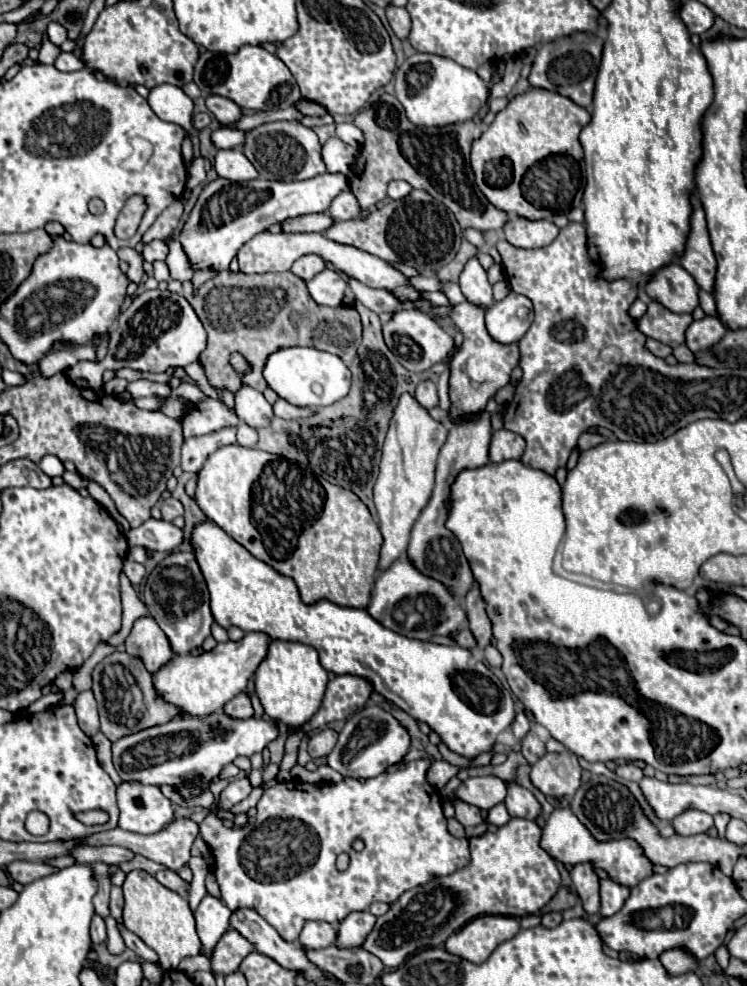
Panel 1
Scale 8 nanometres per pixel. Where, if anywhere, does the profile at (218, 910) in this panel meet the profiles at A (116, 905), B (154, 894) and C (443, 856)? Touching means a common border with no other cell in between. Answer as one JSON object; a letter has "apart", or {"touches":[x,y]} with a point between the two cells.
{"A":"apart","B":{"touches":[197,932]},"C":{"touches":[226,905]}}

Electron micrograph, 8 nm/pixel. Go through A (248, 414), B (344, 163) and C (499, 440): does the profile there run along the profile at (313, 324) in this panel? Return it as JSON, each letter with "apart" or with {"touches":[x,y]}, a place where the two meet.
{"A":{"touches":[248,385]},"B":"apart","C":"apart"}

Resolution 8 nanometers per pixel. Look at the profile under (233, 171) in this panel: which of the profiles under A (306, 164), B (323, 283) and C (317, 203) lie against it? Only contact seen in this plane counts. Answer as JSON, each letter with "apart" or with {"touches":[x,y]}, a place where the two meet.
{"A":{"touches":[250,162]},"B":"apart","C":{"touches":[237,181]}}

